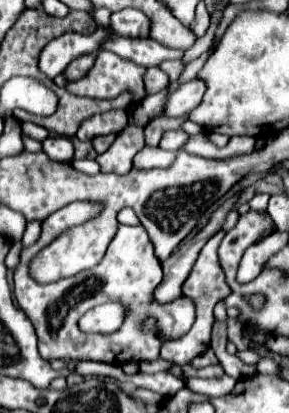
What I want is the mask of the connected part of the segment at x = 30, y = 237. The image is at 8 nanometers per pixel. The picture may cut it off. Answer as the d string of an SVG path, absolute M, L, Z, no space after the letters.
M39 221L28 222L23 239L21 239L21 245L23 245L23 249L31 247L31 245L33 245L33 243L39 239L40 234L41 223L39 223Z

